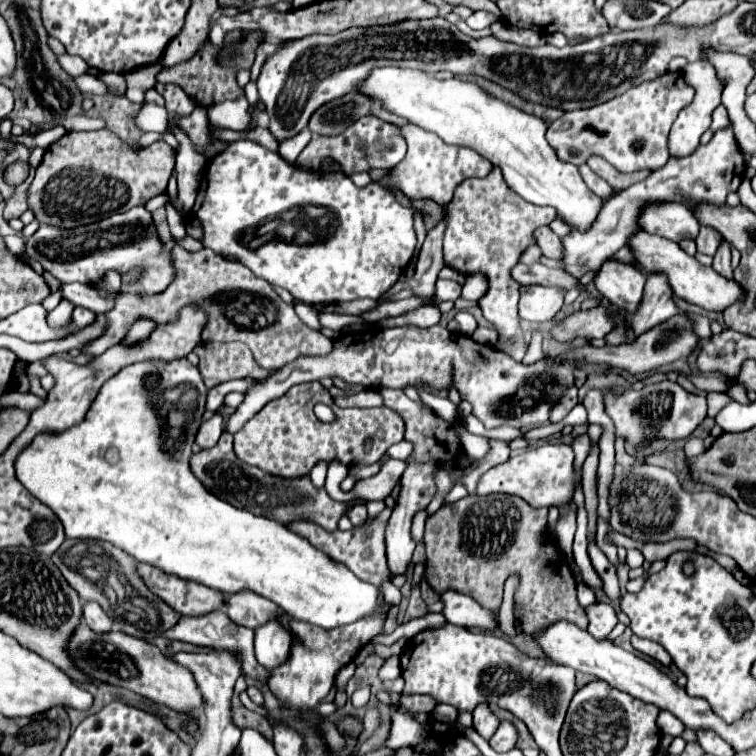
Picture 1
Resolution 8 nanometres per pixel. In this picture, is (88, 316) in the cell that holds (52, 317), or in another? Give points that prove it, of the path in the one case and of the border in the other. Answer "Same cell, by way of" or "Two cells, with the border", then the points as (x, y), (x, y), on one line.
Two cells, with the border (65, 329), (67, 329), (67, 327), (70, 326), (70, 322), (72, 322), (72, 315), (76, 306)

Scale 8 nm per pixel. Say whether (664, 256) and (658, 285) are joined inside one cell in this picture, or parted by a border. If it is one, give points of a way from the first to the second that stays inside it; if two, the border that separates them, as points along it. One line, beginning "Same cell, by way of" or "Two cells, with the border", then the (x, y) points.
Two cells, with the border (647, 274), (652, 272), (664, 273), (664, 276), (667, 276), (667, 279), (669, 280), (669, 285), (671, 285), (671, 289), (673, 289), (674, 296)

